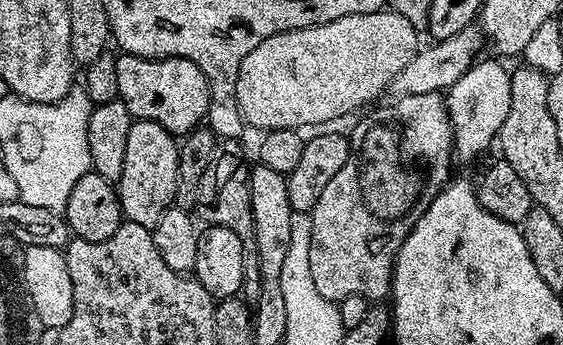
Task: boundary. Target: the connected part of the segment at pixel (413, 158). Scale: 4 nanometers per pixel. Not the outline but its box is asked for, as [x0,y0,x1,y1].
[310,93,454,301]

